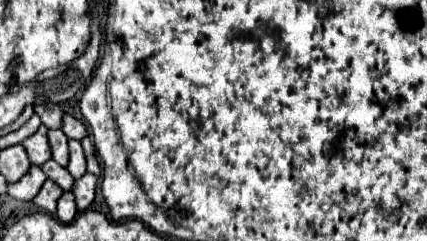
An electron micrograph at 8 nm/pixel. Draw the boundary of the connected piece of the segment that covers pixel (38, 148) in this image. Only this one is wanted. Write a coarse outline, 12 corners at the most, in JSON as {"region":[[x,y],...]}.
{"region":[[44,125],[22,143],[32,165],[52,157]]}

